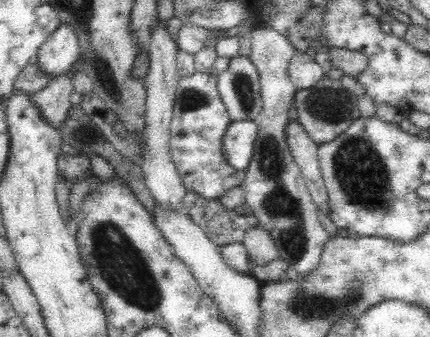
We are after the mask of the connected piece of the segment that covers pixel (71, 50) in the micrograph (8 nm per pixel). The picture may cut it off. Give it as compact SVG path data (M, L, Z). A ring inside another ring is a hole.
M60 24L38 49L37 65L49 78L68 72L79 60L78 37L67 24Z

